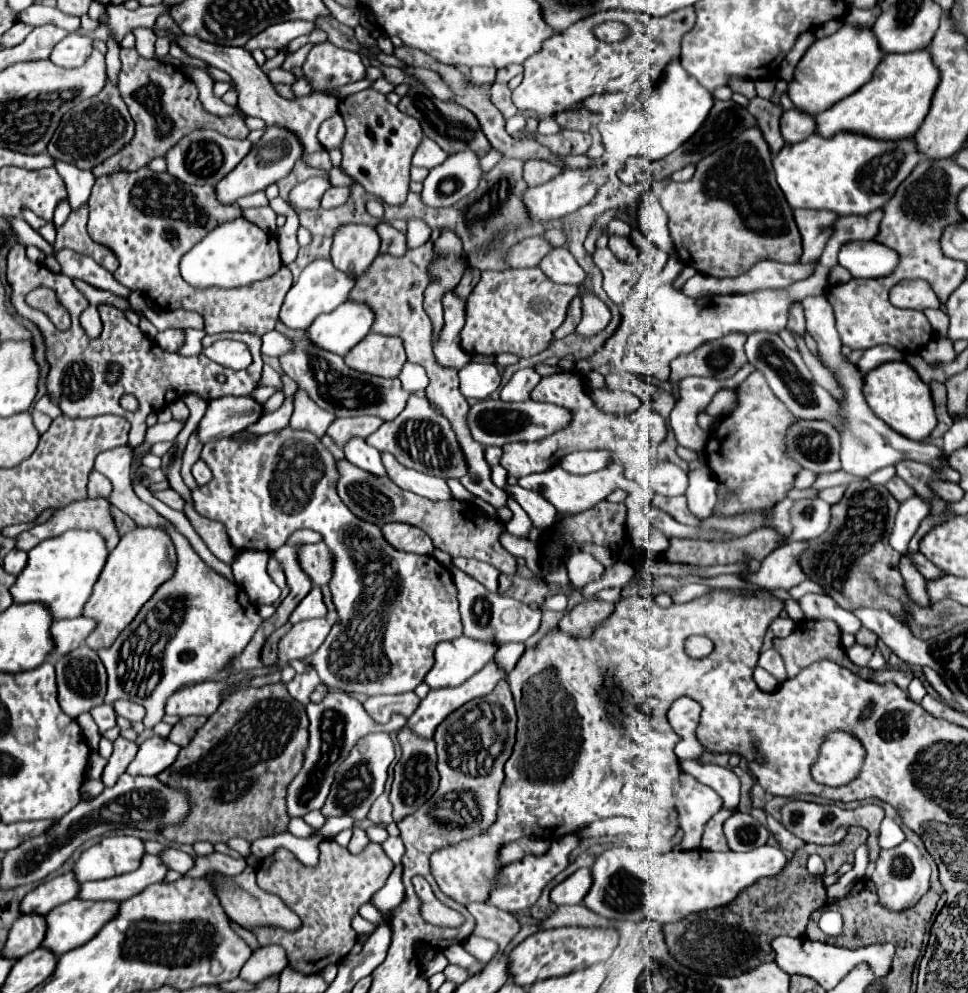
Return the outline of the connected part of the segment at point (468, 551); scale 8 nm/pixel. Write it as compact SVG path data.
M347 460L337 462L339 468L339 484L337 492L343 500L343 504L359 518L377 526L389 524L389 522L403 522L421 528L431 540L433 546L447 552L449 556L463 556L463 558L475 558L481 562L487 562L495 566L503 574L515 574L517 570L517 558L511 556L501 544L499 534L505 530L505 526L497 520L487 518L481 510L467 502L449 500L449 502L431 502L427 498L421 498L417 494L411 494L407 490L401 490L395 486L389 478L379 478L375 474L369 474L357 466L353 466Z

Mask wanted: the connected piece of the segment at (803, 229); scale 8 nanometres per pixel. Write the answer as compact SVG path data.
M795 210L795 222L805 244L801 262L815 262L821 256L835 220L837 214L831 214L831 210Z

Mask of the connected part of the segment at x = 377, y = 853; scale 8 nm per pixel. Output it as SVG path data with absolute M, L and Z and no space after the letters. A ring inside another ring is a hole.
M323 840L318 848L320 855L317 866L303 866L289 850L279 848L275 854L261 860L257 868L257 884L261 886L261 890L277 894L295 914L299 914L303 926L297 932L261 928L255 932L255 936L261 946L283 946L289 960L289 968L299 970L301 974L319 974L325 966L337 964L341 958L347 956L347 952L357 940L357 934L351 928L353 916L359 912L361 904L369 902L371 896L385 886L393 870L393 862L385 856L383 848L373 842L357 856L334 840ZM349 876L351 898L347 898L347 890L341 890L343 882L339 882L345 880L347 886Z

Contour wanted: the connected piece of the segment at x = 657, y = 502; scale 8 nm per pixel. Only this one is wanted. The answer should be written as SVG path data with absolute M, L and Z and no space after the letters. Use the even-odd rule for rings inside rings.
M655 496L653 498L653 506L663 510L665 514L673 516L677 522L685 524L685 526L699 526L699 520L689 512L687 508L687 500L685 496L679 496L679 498L667 498L667 496Z

